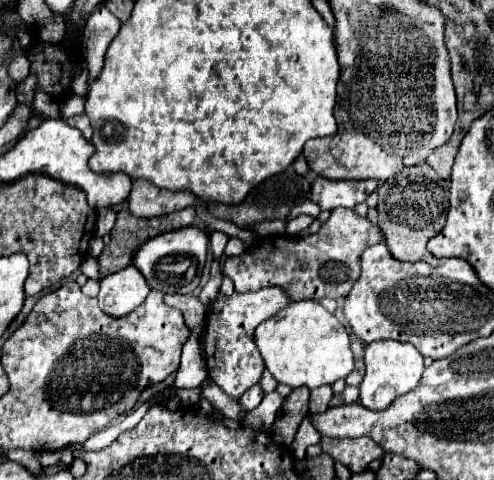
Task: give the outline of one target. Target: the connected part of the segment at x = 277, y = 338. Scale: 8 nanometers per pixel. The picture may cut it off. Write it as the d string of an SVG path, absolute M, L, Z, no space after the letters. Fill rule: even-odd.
M313 299L295 301L271 319L263 321L255 329L255 343L273 377L293 389L301 385L307 385L309 389L325 383L331 385L353 371L353 353L347 329L333 313Z

